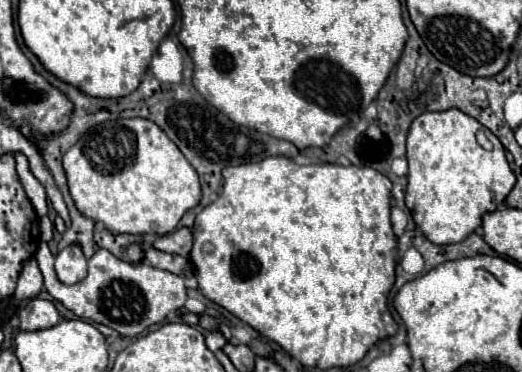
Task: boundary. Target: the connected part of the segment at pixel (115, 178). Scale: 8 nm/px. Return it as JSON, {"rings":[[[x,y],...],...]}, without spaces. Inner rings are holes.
{"rings":[[[116,119],[92,127],[66,151],[62,165],[76,209],[84,217],[104,223],[112,235],[172,233],[182,215],[202,199],[194,167],[148,119]]]}

